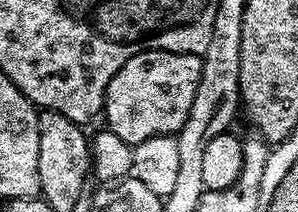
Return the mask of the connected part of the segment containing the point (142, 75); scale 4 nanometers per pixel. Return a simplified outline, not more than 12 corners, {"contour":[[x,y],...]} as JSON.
{"contour":[[134,55],[113,74],[106,127],[129,145],[178,133],[202,59]]}

